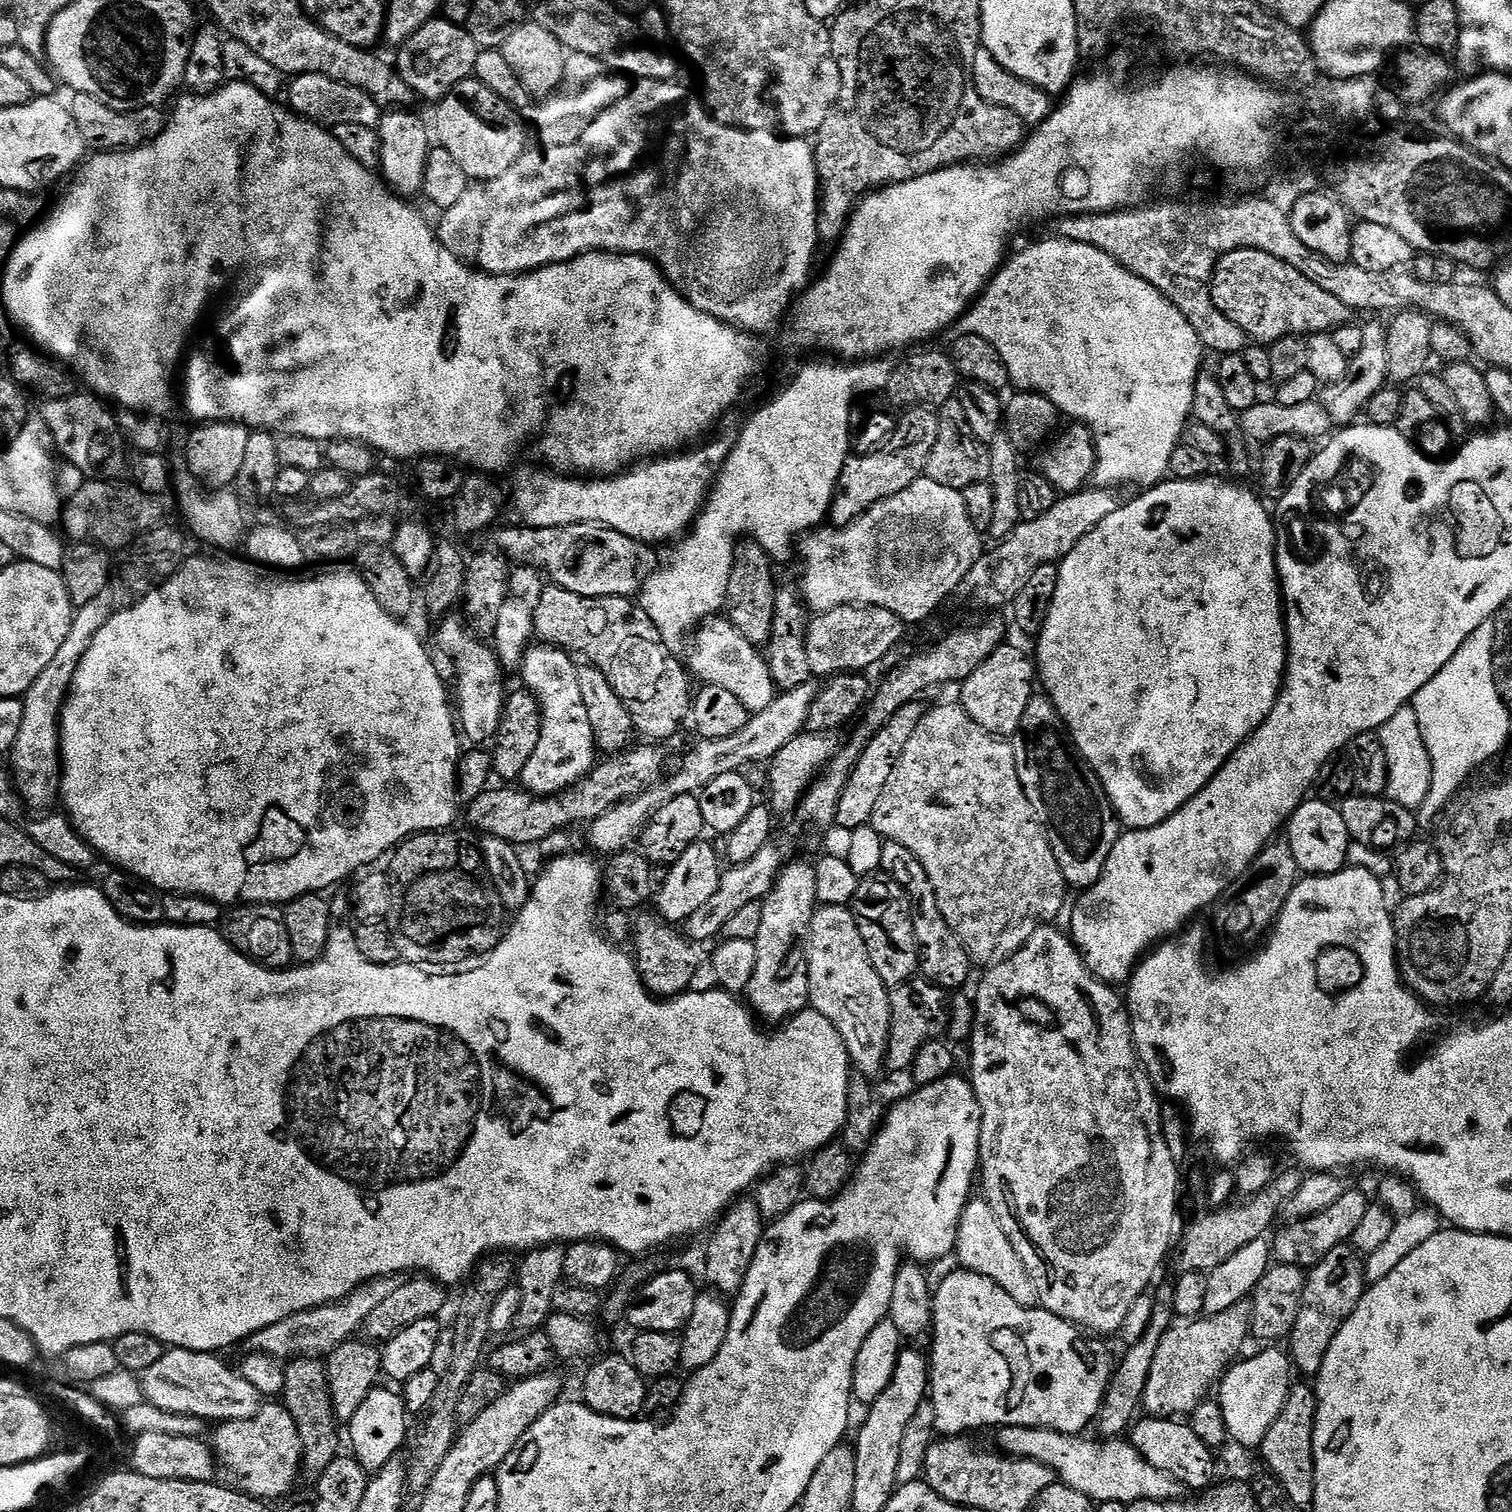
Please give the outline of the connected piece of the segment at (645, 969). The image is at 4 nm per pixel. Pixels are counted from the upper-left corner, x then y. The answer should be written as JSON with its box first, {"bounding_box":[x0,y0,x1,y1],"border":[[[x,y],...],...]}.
{"bounding_box":[632,910,696,998],"border":[[[655,910],[649,912],[641,911],[640,917],[636,920],[632,932],[636,935],[636,952],[634,951],[634,959],[636,968],[640,972],[640,976],[647,985],[648,991],[660,998],[670,996],[679,996],[681,992],[685,992],[693,987],[692,979],[696,976],[696,952],[693,941],[689,940],[687,935],[675,923],[669,922]]]}

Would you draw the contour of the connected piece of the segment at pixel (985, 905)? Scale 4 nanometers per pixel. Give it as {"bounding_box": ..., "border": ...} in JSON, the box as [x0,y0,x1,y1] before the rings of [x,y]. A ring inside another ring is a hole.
{"bounding_box":[870,702,1070,962],"border":[[[959,702],[940,704],[937,708],[929,707],[918,722],[914,734],[910,734],[910,742],[906,742],[906,750],[902,750],[902,758],[898,758],[890,778],[886,778],[882,798],[878,798],[878,806],[874,806],[874,814],[870,821],[871,828],[884,840],[898,841],[914,854],[914,858],[918,858],[918,862],[922,862],[936,891],[938,910],[942,918],[946,918],[956,937],[964,943],[964,949],[976,962],[980,960],[992,962],[1001,955],[1000,947],[1004,944],[1004,908],[1012,920],[1018,919],[1019,916],[1024,920],[1036,920],[1039,916],[1056,916],[1064,908],[1064,895],[1070,892],[1070,885],[1064,881],[1064,875],[1058,866],[1058,858],[1054,858],[1050,833],[1040,821],[1040,816],[1034,810],[1030,798],[1026,798],[1026,790],[1018,778],[1016,748],[1008,744],[1011,743],[1007,739],[998,737],[993,732],[987,732]]]}

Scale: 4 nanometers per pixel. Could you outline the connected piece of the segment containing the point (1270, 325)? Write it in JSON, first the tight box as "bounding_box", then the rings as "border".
{"bounding_box":[1210,248,1350,342],"border":[[[1235,248],[1224,253],[1212,272],[1210,287],[1218,310],[1256,342],[1271,342],[1289,334],[1331,333],[1349,321],[1350,309],[1342,298],[1258,248]]]}

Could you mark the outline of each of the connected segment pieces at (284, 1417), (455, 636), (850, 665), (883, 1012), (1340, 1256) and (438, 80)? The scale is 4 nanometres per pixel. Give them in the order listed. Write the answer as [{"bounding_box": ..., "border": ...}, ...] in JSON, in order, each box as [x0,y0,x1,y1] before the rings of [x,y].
[{"bounding_box":[210,1403,304,1502],"border":[[[265,1403],[259,1412],[241,1420],[225,1420],[215,1425],[210,1447],[219,1463],[240,1479],[239,1487],[257,1500],[273,1502],[284,1496],[302,1468],[304,1447],[294,1418],[283,1403]]]},{"bounding_box":[439,614,506,746],"border":[[[448,614],[439,621],[440,624],[440,648],[456,663],[456,686],[455,699],[458,701],[458,728],[465,737],[472,739],[471,743],[476,746],[484,746],[497,735],[501,728],[501,720],[504,718],[506,691],[504,692],[504,675],[506,669],[496,656],[495,647],[485,642],[459,615]]]},{"bounding_box":[806,604,904,677],"border":[[[843,604],[829,612],[811,617],[806,638],[806,652],[810,658],[813,677],[831,677],[841,672],[860,672],[884,660],[904,636],[903,616],[874,604]]]},{"bounding_box":[806,904,892,1078],"border":[[[820,904],[817,907],[812,915],[812,924],[808,927],[806,955],[808,957],[808,1004],[811,1011],[822,1013],[836,1027],[838,1034],[844,1039],[851,1065],[859,1073],[875,1078],[886,1068],[884,1056],[888,1053],[888,1035],[892,1021],[892,1011],[888,1001],[890,988],[870,962],[866,942],[858,930],[858,922],[851,907],[843,904]]]},{"bounding_box":[1288,1243,1366,1376],"border":[[[1351,1243],[1336,1245],[1334,1250],[1317,1260],[1315,1268],[1307,1273],[1298,1316],[1288,1335],[1288,1352],[1299,1373],[1302,1371],[1314,1376],[1320,1371],[1330,1342],[1337,1336],[1349,1314],[1356,1309],[1365,1291],[1366,1264]]]},{"bounding_box":[398,18,474,97],"border":[[[433,18],[413,33],[399,49],[398,71],[413,93],[443,97],[446,86],[461,79],[462,74],[472,72],[474,52],[473,49],[468,49],[468,44],[470,45],[470,40],[463,27],[452,24],[445,18]]]}]

